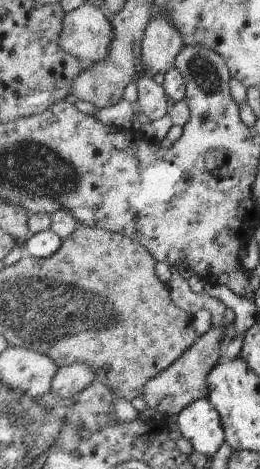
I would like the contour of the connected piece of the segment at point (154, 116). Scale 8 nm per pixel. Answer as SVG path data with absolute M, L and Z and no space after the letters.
M142 74L137 81L139 110L151 121L163 118L169 112L169 100L165 89L151 77Z

